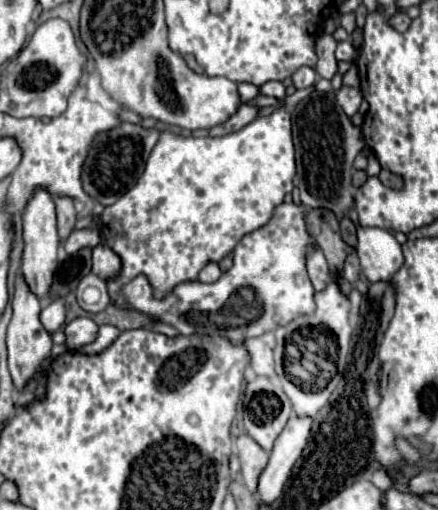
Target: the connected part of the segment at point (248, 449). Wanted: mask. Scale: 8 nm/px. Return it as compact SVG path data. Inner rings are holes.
M239 436L235 444L239 452L243 482L249 488L249 492L257 494L257 478L261 470L267 466L267 452L261 446L257 446L257 442L249 436Z

